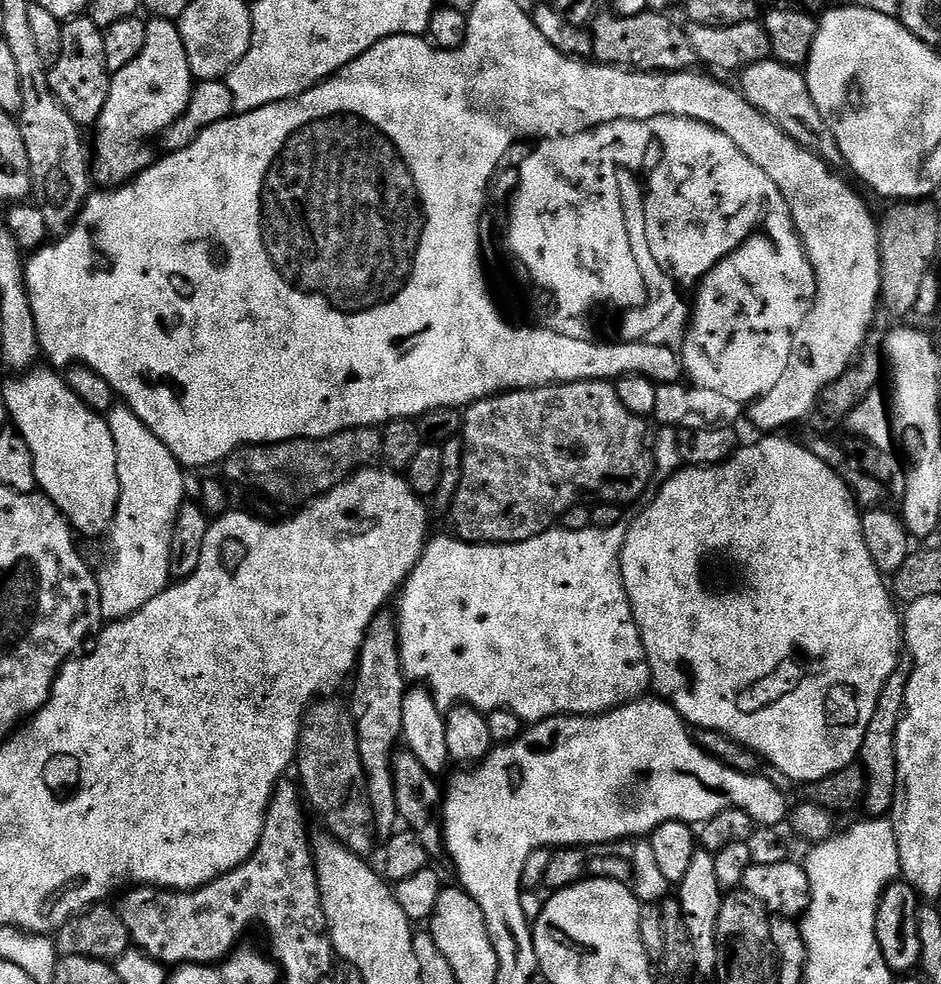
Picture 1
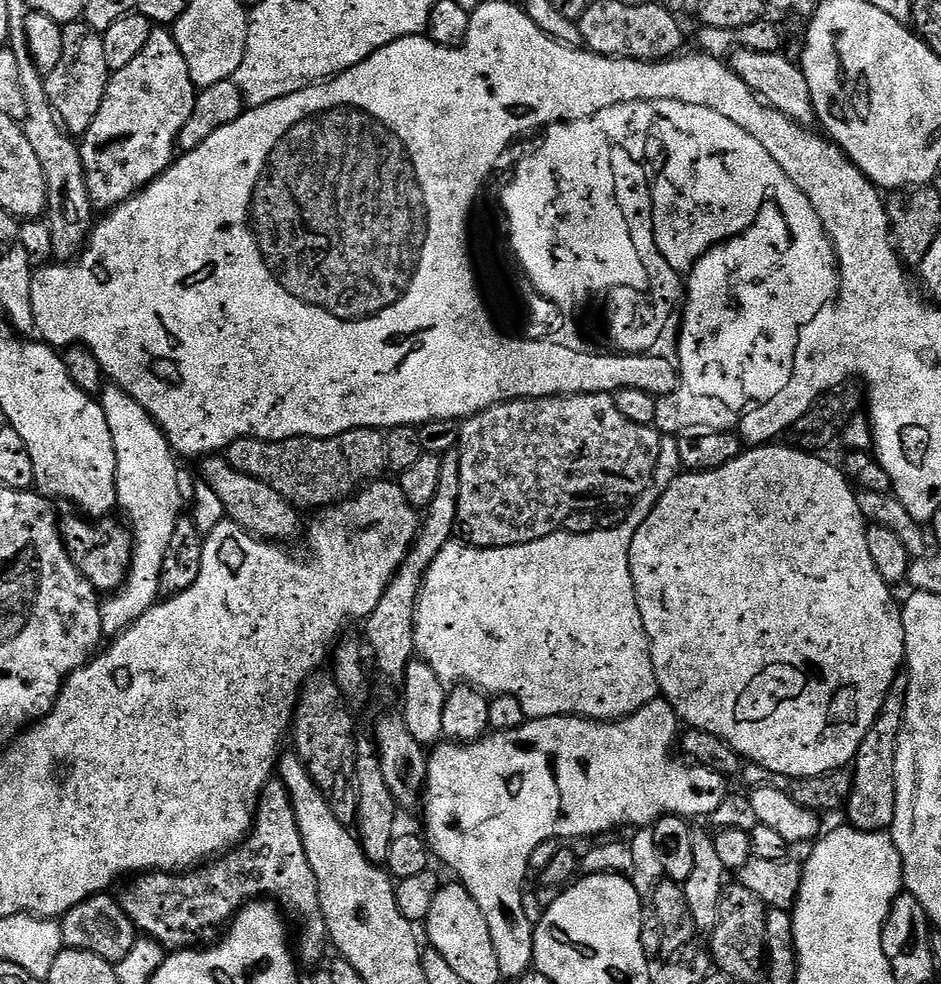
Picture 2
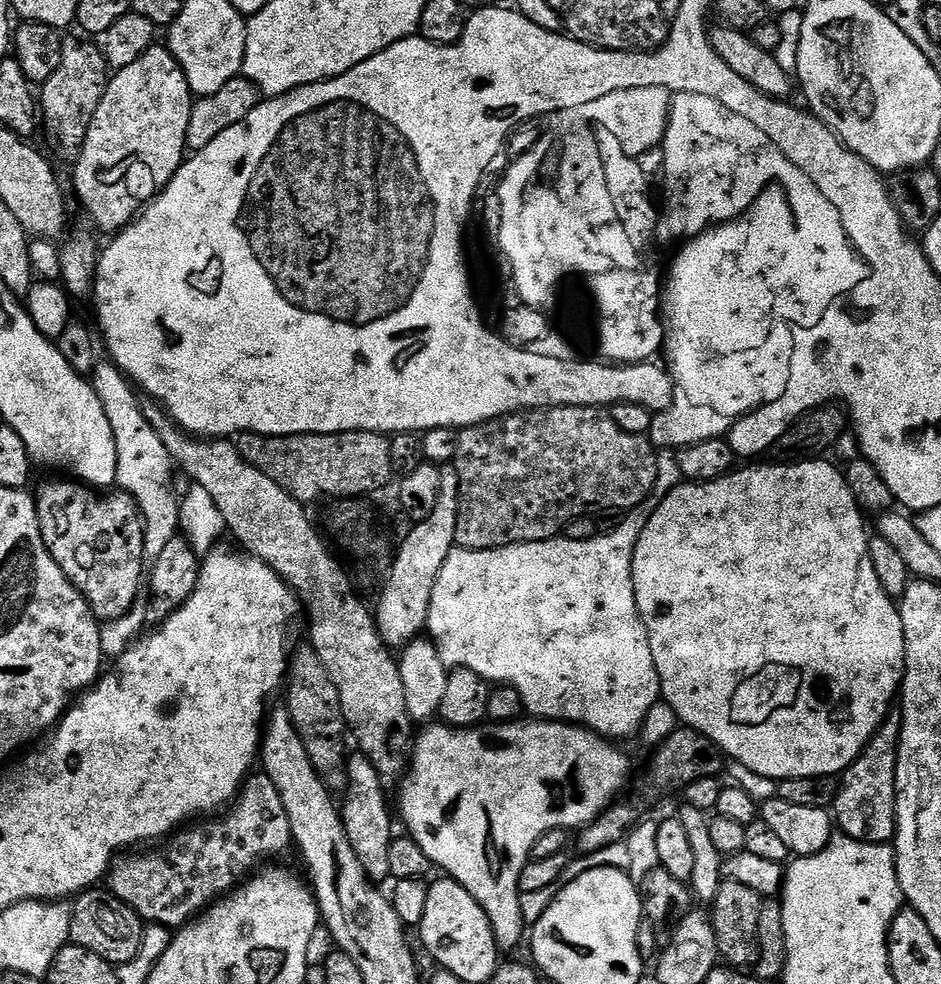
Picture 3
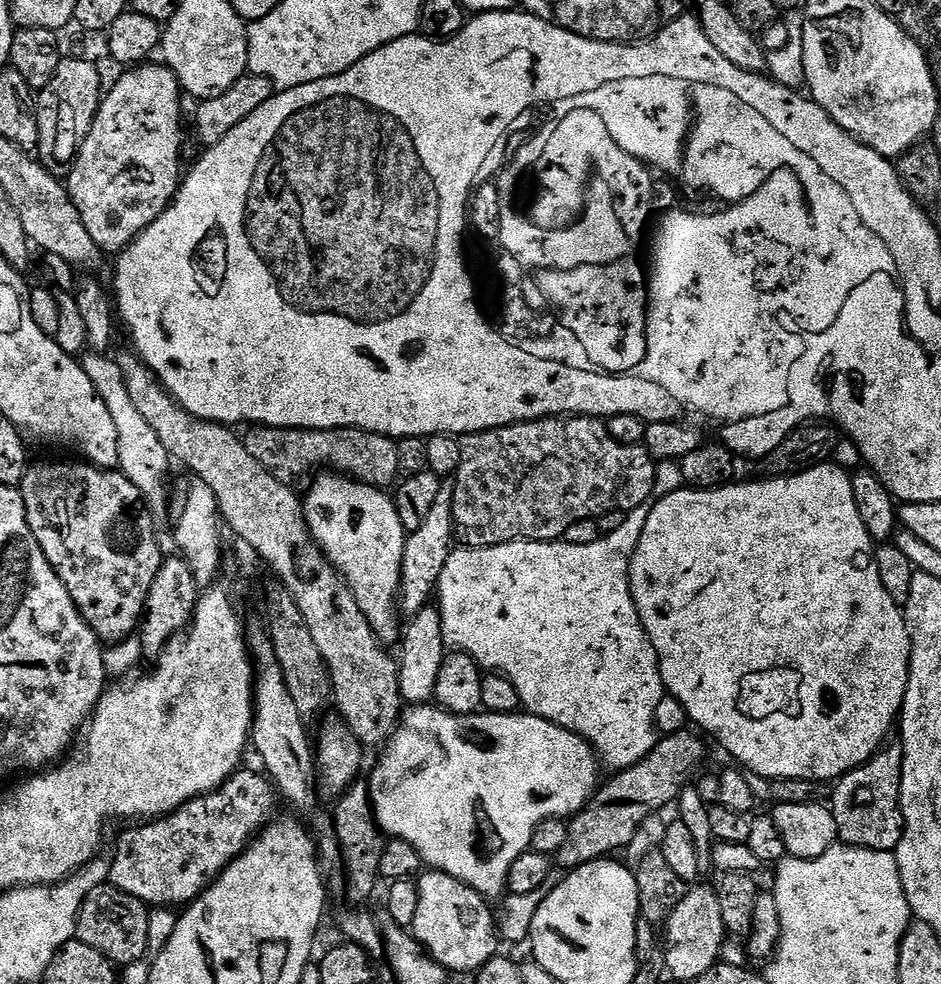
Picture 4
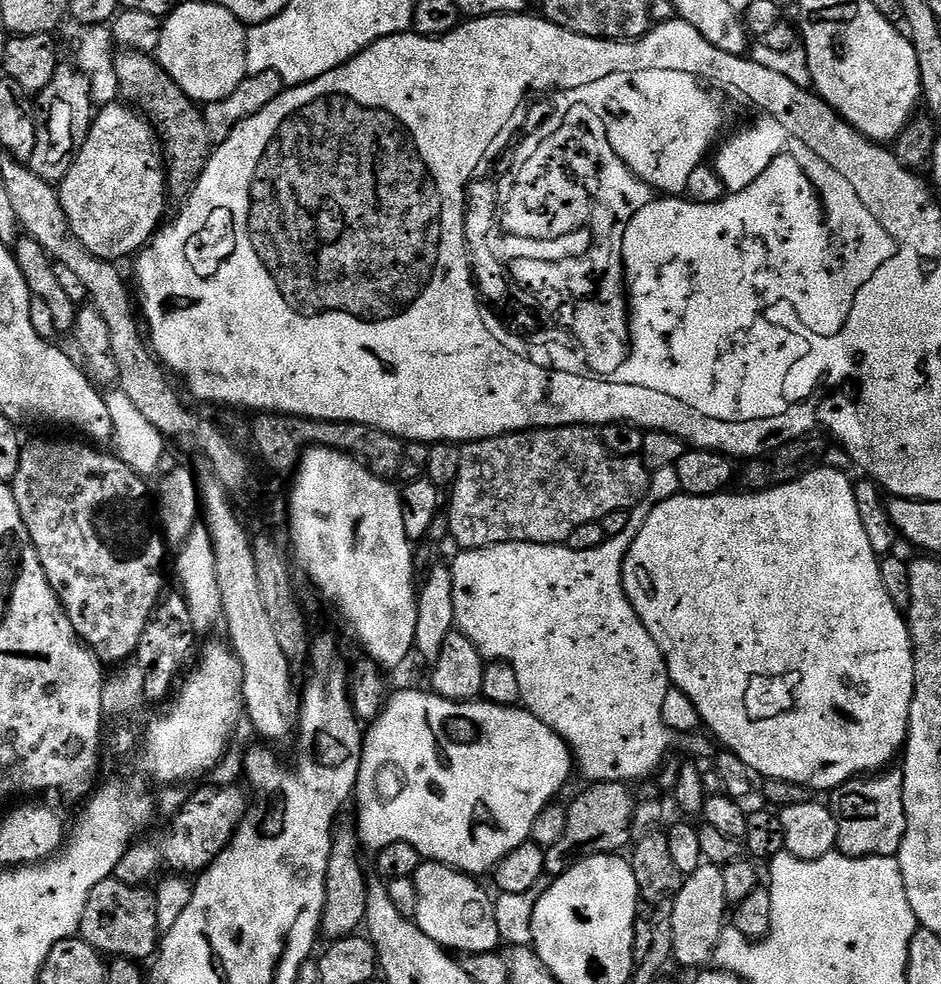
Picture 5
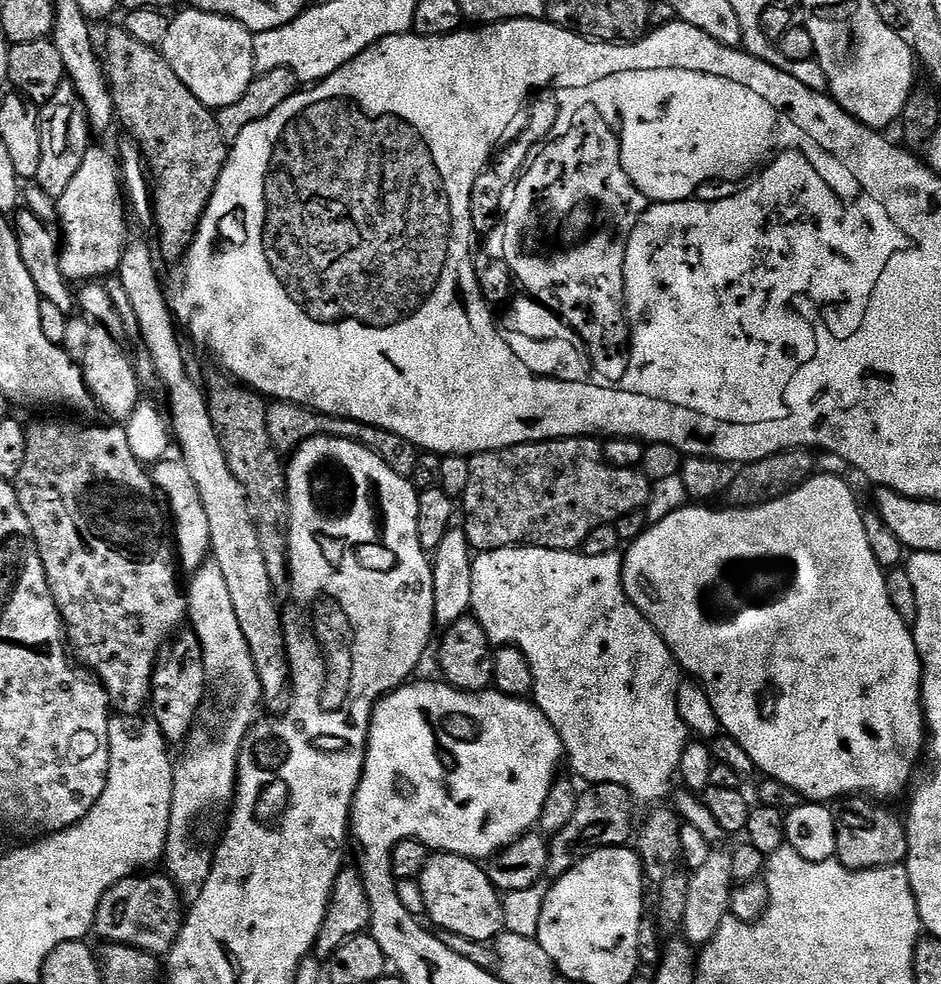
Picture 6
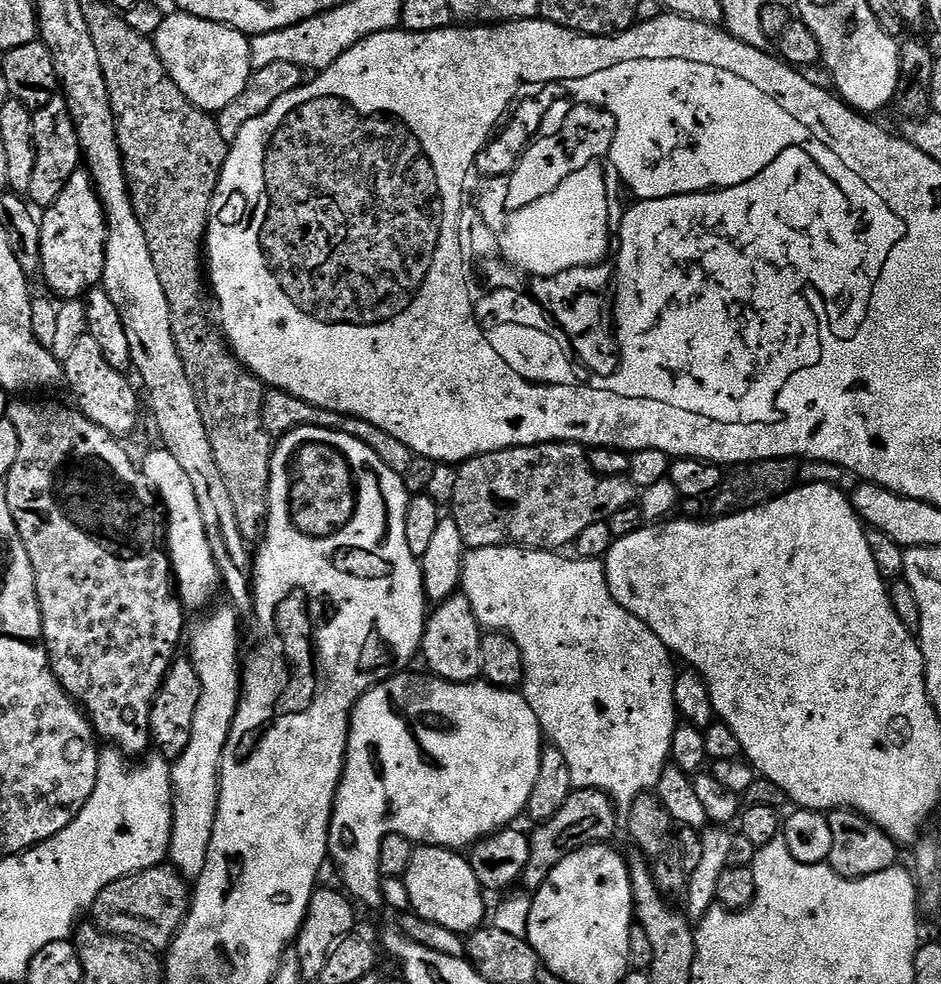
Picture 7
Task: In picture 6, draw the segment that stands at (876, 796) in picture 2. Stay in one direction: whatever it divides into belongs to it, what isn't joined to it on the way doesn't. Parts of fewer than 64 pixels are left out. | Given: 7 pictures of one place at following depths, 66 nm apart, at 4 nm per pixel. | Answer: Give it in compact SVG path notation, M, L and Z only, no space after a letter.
M845 794L835 801L834 830L836 831L835 859L847 868L885 868L903 865L908 857L906 824L888 808L879 808L875 799L863 794Z

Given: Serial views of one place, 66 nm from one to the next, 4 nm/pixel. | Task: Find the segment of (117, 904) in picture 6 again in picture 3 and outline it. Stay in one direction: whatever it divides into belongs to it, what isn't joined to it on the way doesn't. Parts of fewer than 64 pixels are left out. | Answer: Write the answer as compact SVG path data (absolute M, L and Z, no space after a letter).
M89 890L75 897L71 909L72 921L68 935L71 943L98 954L98 958L106 958L106 962L113 966L130 963L138 954L146 924L134 909L126 906L126 902L107 890Z

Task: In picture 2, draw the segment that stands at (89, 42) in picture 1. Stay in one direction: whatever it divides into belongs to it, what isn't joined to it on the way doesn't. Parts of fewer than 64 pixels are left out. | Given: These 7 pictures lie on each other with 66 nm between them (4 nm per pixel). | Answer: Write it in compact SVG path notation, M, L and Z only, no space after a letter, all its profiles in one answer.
M77 22L64 25L62 59L58 61L58 67L44 78L46 98L50 98L50 106L54 106L65 132L73 138L82 138L86 130L90 130L90 122L94 122L94 114L98 114L104 101L110 73L103 41L103 35L88 24Z

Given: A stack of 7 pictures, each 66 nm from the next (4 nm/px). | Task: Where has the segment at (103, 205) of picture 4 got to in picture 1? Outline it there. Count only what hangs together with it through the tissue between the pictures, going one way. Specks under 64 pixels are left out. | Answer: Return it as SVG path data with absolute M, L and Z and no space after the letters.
M149 19L146 23L146 46L142 46L142 54L138 54L130 66L122 66L122 70L111 73L111 78L106 106L102 106L100 119L94 125L96 152L94 148L94 159L90 164L95 183L108 190L135 180L154 163L154 155L144 140L155 141L173 122L182 118L186 106L190 106L194 77L186 58L186 46L182 42L179 23L174 20Z

